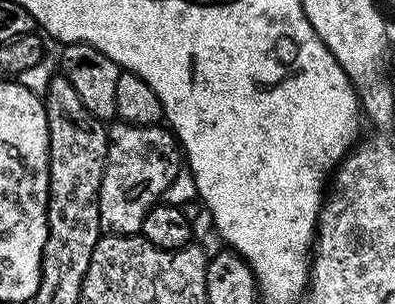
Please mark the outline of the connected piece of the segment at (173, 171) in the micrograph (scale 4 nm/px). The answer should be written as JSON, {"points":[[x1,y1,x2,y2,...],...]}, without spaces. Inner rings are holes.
{"points":[[159,125,107,126,108,154,100,188,100,228,108,235,140,233,146,215,182,171,182,150,171,130]]}

